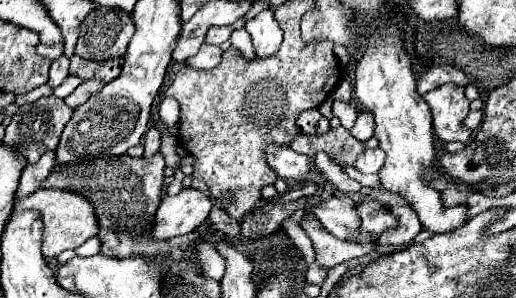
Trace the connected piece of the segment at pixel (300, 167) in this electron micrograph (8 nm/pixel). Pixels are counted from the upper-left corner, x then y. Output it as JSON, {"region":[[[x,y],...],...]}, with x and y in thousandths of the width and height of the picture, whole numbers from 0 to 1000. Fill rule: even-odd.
{"region":[[[521,487],[517,547],[525,567],[533,567],[537,594],[545,594],[552,607],[599,601],[599,574],[603,574],[599,527],[572,513],[568,500],[560,500],[552,487]]]}

